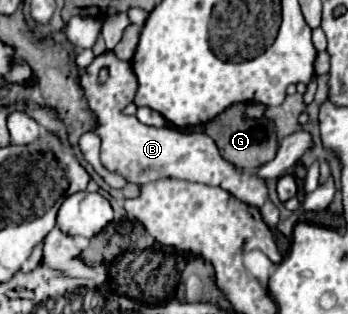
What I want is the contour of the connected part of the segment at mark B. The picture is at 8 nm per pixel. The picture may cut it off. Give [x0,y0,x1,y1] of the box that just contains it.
[80,51,268,207]

